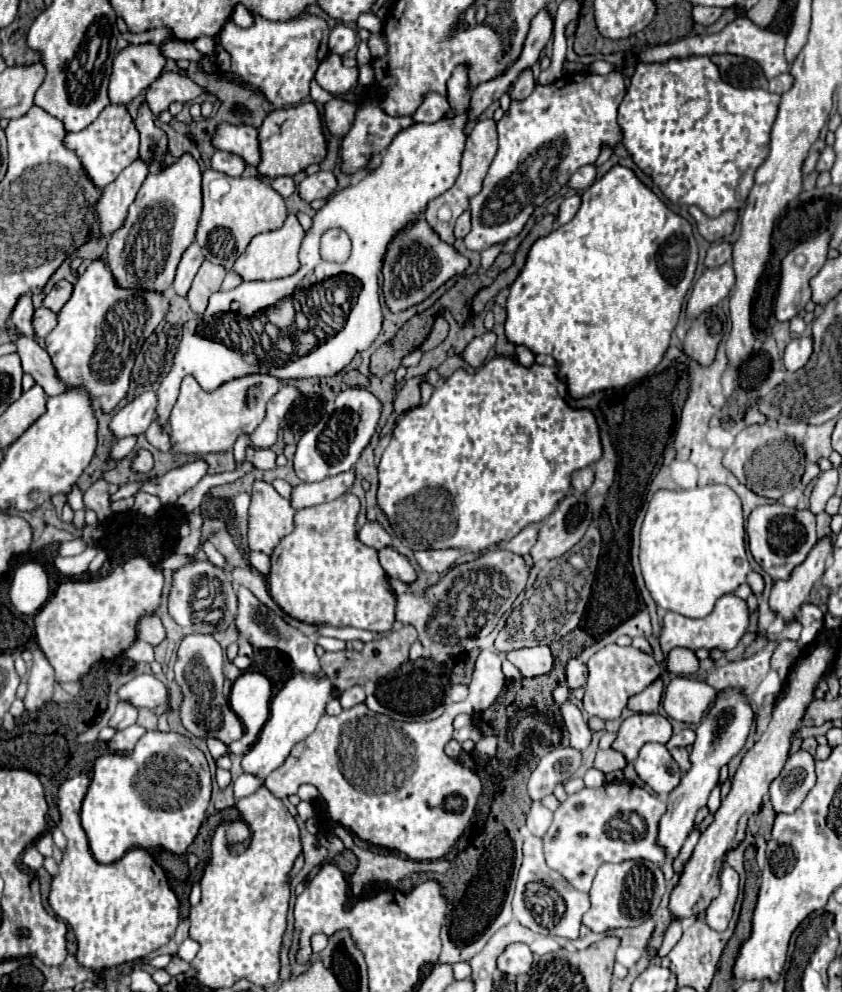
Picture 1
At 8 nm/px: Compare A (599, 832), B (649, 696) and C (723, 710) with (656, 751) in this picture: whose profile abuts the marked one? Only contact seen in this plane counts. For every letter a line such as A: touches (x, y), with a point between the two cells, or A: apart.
A: touches (655, 793)
B: apart
C: touches (676, 786)

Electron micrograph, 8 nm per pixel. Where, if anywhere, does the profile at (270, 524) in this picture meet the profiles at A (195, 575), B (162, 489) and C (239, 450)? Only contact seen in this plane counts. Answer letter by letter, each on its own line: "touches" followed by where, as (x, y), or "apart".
A: apart
B: apart
C: apart

